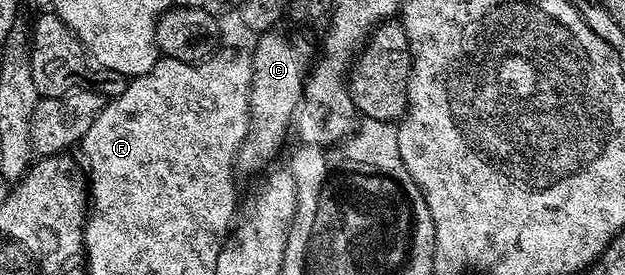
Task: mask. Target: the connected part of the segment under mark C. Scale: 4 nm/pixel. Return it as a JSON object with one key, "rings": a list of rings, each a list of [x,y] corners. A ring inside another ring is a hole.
{"rings":[[[274,29],[258,34],[257,44],[251,47],[253,57],[253,76],[251,77],[251,97],[249,98],[249,132],[241,142],[237,151],[236,170],[245,175],[253,175],[256,171],[264,172],[269,162],[281,151],[285,138],[290,138],[293,126],[293,115],[301,100],[305,88],[305,76],[315,62],[315,43],[305,35],[284,35],[281,29]]]}

